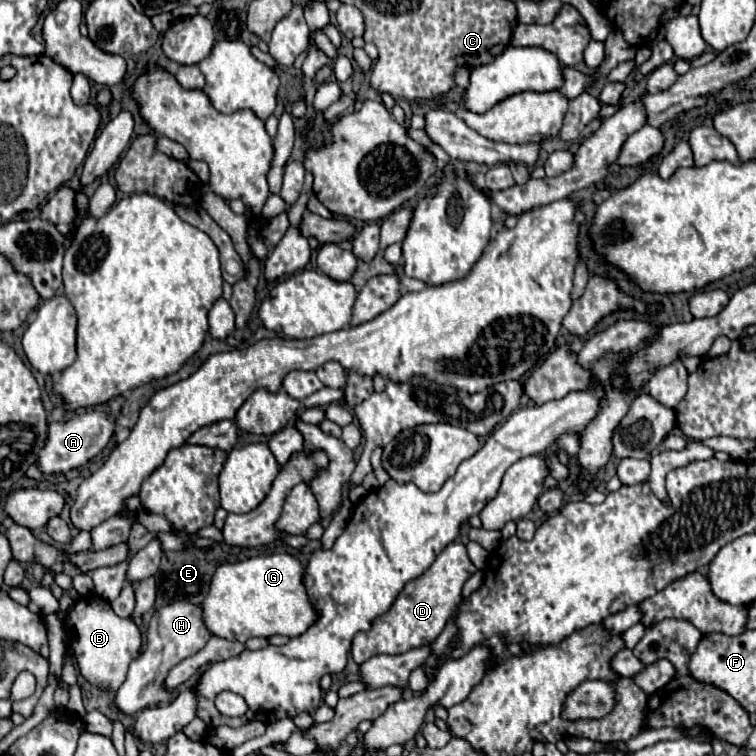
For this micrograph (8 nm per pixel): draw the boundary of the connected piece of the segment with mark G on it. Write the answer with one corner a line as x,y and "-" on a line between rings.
286,552
222,564
210,582
210,592
202,606
204,624
208,624
214,636
238,642
256,636
270,638
274,634
296,638
318,620
318,612
308,598
304,576
306,568
300,558

